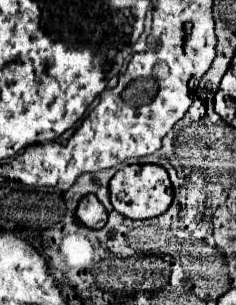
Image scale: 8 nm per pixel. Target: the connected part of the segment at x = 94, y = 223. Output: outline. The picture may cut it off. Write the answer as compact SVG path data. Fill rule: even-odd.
M85 195L81 201L79 201L79 207L77 207L77 217L83 225L87 225L89 229L101 229L105 223L107 223L107 211L105 207L101 205L101 201L95 197L95 195Z

